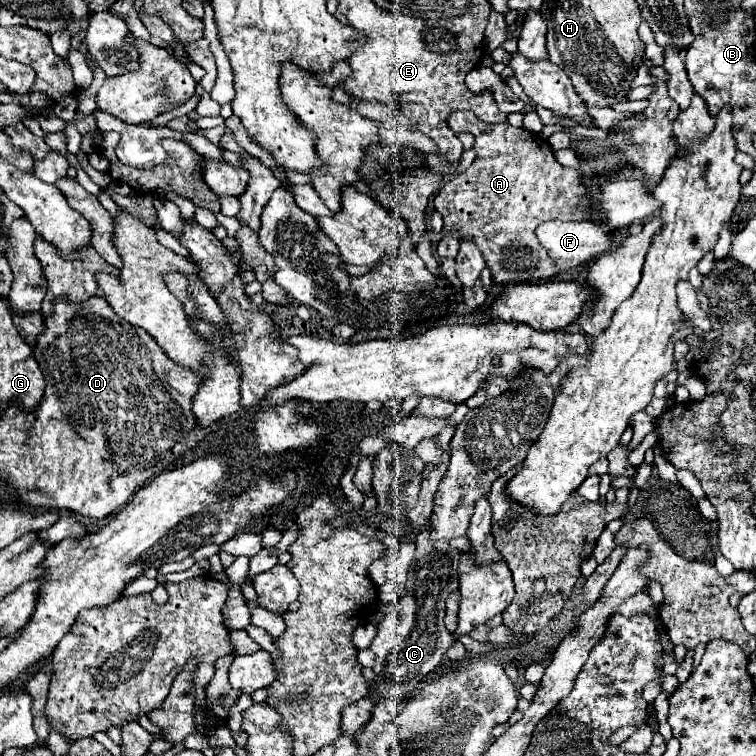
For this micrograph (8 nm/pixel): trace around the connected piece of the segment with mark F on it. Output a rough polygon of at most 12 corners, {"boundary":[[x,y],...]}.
{"boundary":[[543,222],[537,238],[561,270],[609,252],[597,222]]}

